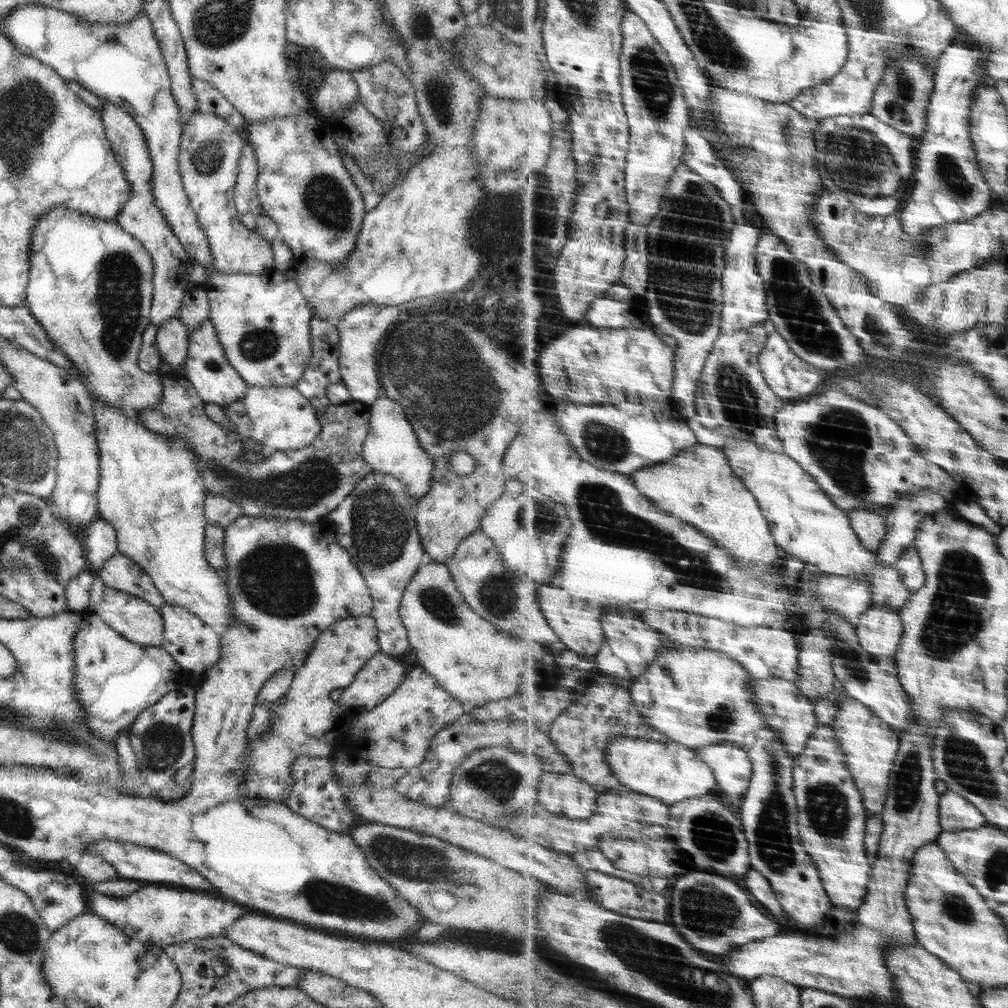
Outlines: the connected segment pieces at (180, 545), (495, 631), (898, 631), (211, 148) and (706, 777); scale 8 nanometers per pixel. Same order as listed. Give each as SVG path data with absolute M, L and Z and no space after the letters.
M93 398L94 415L97 417L97 437L98 447L100 447L100 489L98 490L98 513L97 516L110 521L116 533L118 533L117 550L124 555L128 555L134 563L140 565L152 579L154 586L160 591L162 597L166 603L170 605L178 605L198 616L203 623L209 624L214 628L218 634L224 633L230 626L234 624L240 624L240 621L236 619L234 615L234 609L232 609L232 597L230 597L230 591L228 591L228 585L226 585L226 578L221 571L215 569L206 561L204 557L204 528L206 528L207 520L205 519L205 499L207 498L204 489L204 482L200 472L198 472L198 466L196 466L196 454L192 454L190 446L182 440L182 438L166 438L161 435L153 434L149 432L142 423L124 416L118 408L112 408L108 404L104 404Z
M427 560L418 568L410 584L404 588L398 612L402 624L407 629L409 649L414 652L416 662L438 681L446 692L468 709L507 699L516 693L549 690L564 680L564 673L557 664L556 653L553 650L536 640L529 642L514 638L510 633L494 627L476 614L464 600L463 593L458 590L456 581L445 563Z
M873 605L860 616L859 622L858 634L862 647L876 658L895 657L906 632L900 610L894 610L890 606Z
M198 110L183 122L181 137L178 167L190 206L196 213L212 252L211 269L224 274L249 275L261 275L273 270L271 241L264 240L243 226L234 204L239 160L246 142L243 132L232 128L214 114Z
M620 740L616 754L608 758L614 774L620 777L626 788L648 796L654 796L673 805L683 800L710 794L718 788L714 769L702 759L695 748L674 740L668 742L648 740Z

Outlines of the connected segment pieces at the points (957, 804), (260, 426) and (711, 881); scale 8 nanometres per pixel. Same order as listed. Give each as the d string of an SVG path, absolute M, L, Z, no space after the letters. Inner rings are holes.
M952 790L941 795L941 823L945 831L958 832L990 826L989 818L968 798Z
M249 386L243 398L224 405L223 410L231 428L242 438L242 442L246 439L254 439L269 452L306 448L322 431L314 405L295 387Z
M694 872L678 880L674 888L674 922L678 930L695 947L715 956L728 956L732 950L740 950L748 944L754 944L764 938L782 934L786 928L766 914L740 884L710 874ZM716 896L716 898L714 898Z

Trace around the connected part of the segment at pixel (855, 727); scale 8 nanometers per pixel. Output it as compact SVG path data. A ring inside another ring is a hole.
M842 698L842 702L839 702L838 720L833 726L842 739L842 747L850 754L846 762L850 762L849 768L854 768L854 777L858 776L856 780L864 793L866 807L874 815L883 815L889 798L890 776L901 748L900 734L896 734L893 726L886 724L873 708L856 698Z

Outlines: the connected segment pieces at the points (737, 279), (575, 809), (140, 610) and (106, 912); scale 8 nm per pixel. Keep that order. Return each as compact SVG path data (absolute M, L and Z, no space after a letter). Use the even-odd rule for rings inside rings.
M738 217L734 232L732 232L732 242L728 246L728 266L724 272L724 304L723 311L723 332L726 334L736 334L740 330L756 328L762 324L772 325L772 315L770 315L770 305L768 304L768 290L766 281L758 270L758 248L761 243L763 232L756 228L750 221Z
M546 772L540 787L540 805L558 816L588 820L596 816L601 792L576 774Z
M94 577L88 610L100 616L108 626L116 630L123 638L134 641L144 648L148 646L160 647L164 637L164 621L158 608L142 600L142 597L130 595L120 589L106 586L100 577Z
M159 884L140 888L120 898L92 892L86 902L90 904L94 914L104 918L116 928L121 928L126 935L141 941L150 941L163 948L202 937L228 936L228 929L234 920L247 913L232 902L222 902L206 894L196 894L196 892Z

